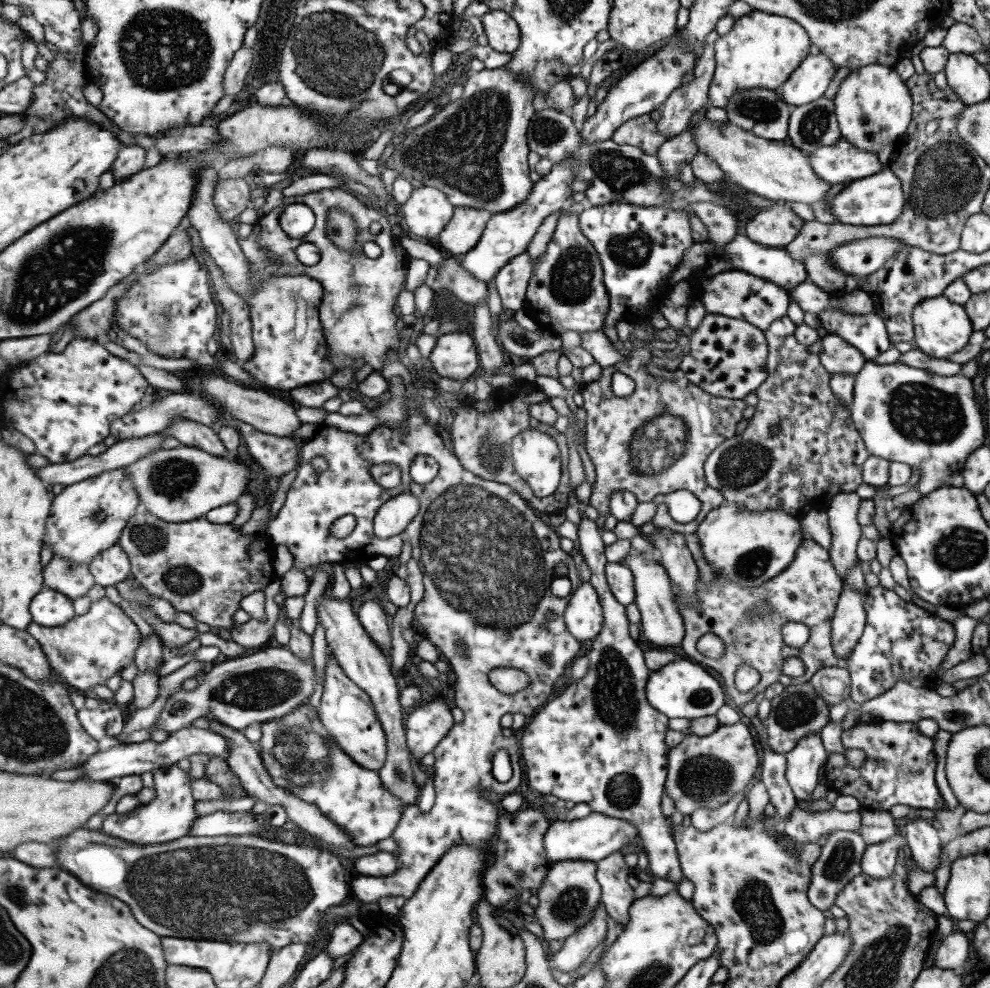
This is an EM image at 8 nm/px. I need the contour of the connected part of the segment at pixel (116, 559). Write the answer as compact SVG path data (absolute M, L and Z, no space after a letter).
M117 544L115 548L109 548L101 556L97 556L97 560L93 560L91 572L95 574L97 584L115 588L117 584L121 584L121 582L131 578L133 564L131 564L129 556L125 554L123 546Z

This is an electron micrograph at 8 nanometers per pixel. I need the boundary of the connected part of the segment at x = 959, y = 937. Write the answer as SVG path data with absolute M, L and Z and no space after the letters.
M961 930L959 932L951 932L937 946L935 968L941 968L941 970L957 970L959 966L963 966L967 962L969 950L971 950L969 934L963 934Z

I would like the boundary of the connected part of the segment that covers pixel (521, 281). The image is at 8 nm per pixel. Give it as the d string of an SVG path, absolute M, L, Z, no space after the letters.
M529 252L515 256L507 266L501 268L495 278L497 292L503 300L505 312L517 312L527 308L527 292L533 280L533 258Z

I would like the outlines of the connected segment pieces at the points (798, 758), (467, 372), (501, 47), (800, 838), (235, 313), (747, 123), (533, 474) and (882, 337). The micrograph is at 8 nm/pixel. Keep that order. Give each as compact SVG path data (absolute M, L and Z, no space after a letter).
M807 734L801 738L793 750L785 754L785 780L793 792L793 798L803 804L813 804L813 790L819 784L817 772L825 764L825 748L821 734Z
M459 332L441 336L429 360L437 378L451 378L459 382L465 382L481 366L475 338Z
M491 10L483 16L483 30L487 36L487 46L495 52L515 54L523 44L523 32L519 22L505 10Z
M793 808L789 818L783 822L783 834L789 842L817 842L829 832L857 832L861 822L861 812L837 812L829 808L825 812L803 812L803 808Z
M203 248L201 250L203 258L205 258L205 266L211 272L213 278L213 288L217 292L217 300L221 304L221 308L231 316L231 340L233 340L233 350L237 360L241 362L249 362L255 358L255 334L253 334L253 322L251 322L251 312L249 312L249 304L243 302L243 298L239 294L235 294L227 280L225 280L225 272L217 266L217 262L211 258L209 250Z
M737 90L723 108L729 122L753 136L783 142L789 130L791 106L781 102L775 90Z
M541 430L521 432L513 442L513 458L515 458L517 472L531 484L533 492L539 498L547 498L557 490L561 482L561 454L557 450L557 444L553 442L553 438L549 438L547 432Z
M825 310L819 314L819 322L827 334L839 336L843 342L855 348L865 362L879 358L879 354L891 348L883 320L873 312L867 316L855 316L855 314Z

